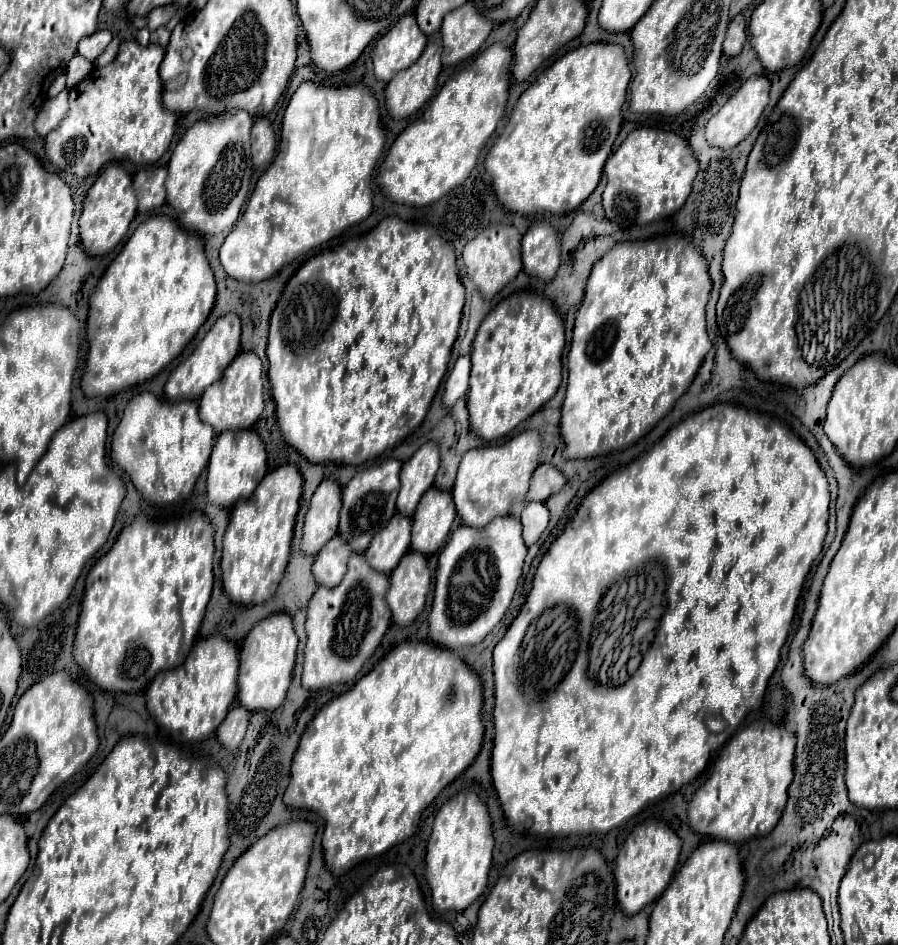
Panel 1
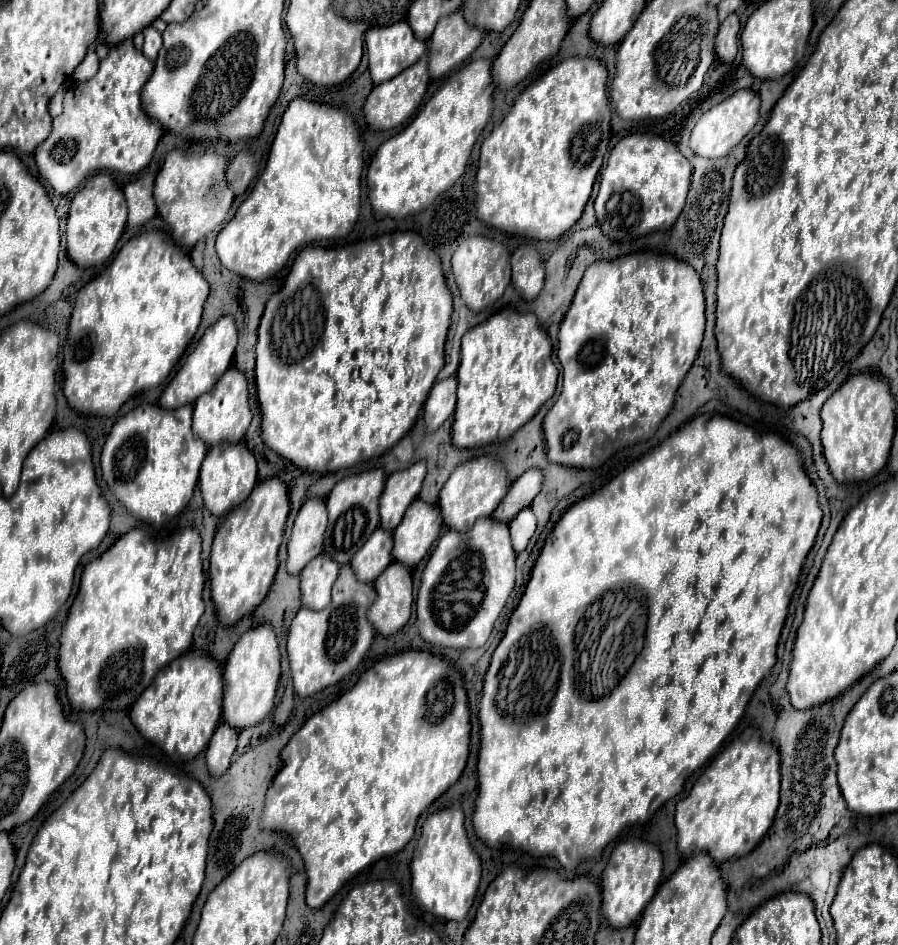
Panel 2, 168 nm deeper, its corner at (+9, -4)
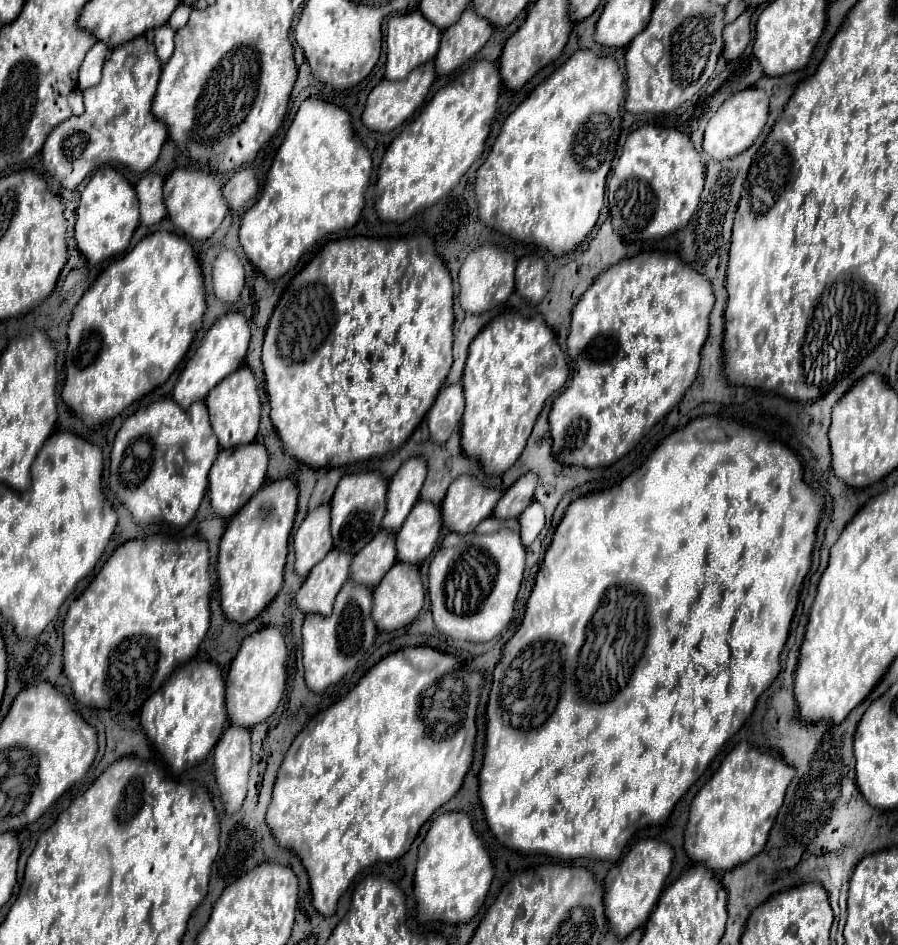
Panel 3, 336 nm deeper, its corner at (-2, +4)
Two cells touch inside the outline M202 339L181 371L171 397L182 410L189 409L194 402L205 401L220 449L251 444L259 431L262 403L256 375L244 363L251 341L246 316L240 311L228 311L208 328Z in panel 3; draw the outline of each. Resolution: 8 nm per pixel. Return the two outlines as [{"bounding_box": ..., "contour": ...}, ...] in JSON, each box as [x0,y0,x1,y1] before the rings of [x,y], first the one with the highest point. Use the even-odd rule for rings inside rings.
[{"bounding_box":[171,311,251,410],"contour":[[[228,311],[208,328],[202,339],[199,348],[187,360],[185,368],[181,371],[175,387],[172,389],[171,397],[182,410],[189,409],[194,402],[204,401],[217,384],[244,366],[246,352],[251,341],[249,323],[246,316],[240,311]]]},{"bounding_box":[204,364,262,450],"contour":[[[244,364],[232,374],[229,374],[228,378],[224,378],[224,381],[221,381],[209,392],[204,401],[220,449],[230,450],[236,446],[248,445],[256,441],[260,427],[262,403],[258,394],[256,375],[247,365]]]}]

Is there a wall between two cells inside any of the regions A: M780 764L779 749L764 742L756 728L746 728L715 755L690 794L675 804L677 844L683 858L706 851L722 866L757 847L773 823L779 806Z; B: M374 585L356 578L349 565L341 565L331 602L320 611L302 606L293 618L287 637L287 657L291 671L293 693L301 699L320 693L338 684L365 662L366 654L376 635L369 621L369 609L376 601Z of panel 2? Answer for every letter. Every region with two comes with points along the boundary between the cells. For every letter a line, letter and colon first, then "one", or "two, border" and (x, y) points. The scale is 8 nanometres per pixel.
A: one
B: one

